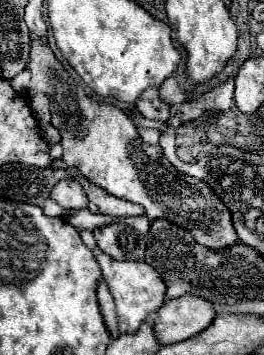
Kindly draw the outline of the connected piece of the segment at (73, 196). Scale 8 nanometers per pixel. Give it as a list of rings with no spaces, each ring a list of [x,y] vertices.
[[[65,179],[57,183],[51,191],[51,199],[59,203],[67,211],[77,211],[77,209],[87,209],[87,195],[81,189],[81,185],[73,179]]]

